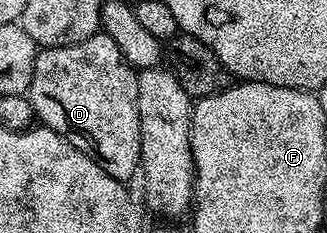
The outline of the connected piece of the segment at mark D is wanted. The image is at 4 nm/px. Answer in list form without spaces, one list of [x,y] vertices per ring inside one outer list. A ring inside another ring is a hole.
[[[96,34],[76,44],[36,51],[29,95],[35,119],[42,127],[53,129],[81,154],[93,158],[109,178],[127,182],[141,168],[138,81],[136,69],[117,50],[117,42]]]

